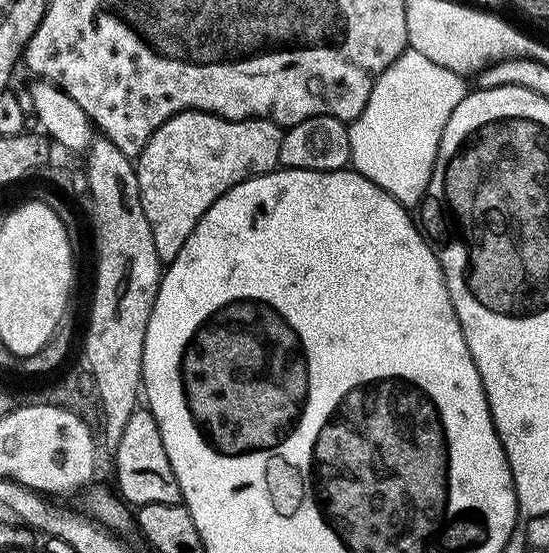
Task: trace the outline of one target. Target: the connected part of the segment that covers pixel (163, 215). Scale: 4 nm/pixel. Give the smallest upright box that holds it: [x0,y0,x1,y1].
[136,112,283,265]

